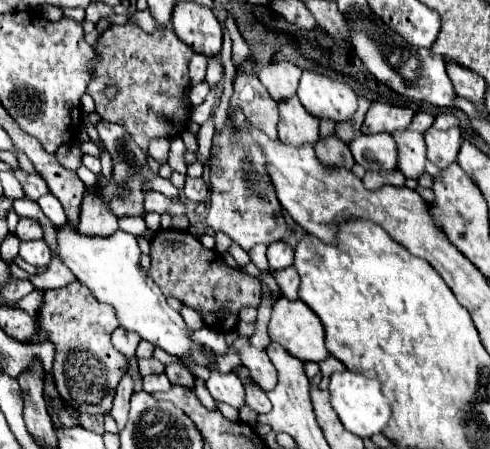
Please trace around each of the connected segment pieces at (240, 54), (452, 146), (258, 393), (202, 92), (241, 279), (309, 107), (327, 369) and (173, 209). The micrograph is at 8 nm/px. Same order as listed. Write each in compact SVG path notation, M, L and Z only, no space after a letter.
M227 16L225 26L227 26L227 30L229 30L229 34L231 34L231 40L233 40L233 52L231 52L233 64L239 66L243 60L247 60L247 58L251 56L251 50L249 50L247 42L241 38L241 34L239 34L239 30L237 30L237 24L235 24L235 20L233 20L231 16Z
M429 128L425 132L425 144L427 144L427 158L439 168L447 168L457 160L461 148L461 132L459 128L449 130Z
M253 381L244 384L246 404L258 414L267 414L272 410L272 404L263 391Z
M205 81L192 86L188 94L191 106L194 107L203 103L207 94L210 92L210 89L211 89L210 86Z
M157 230L151 238L151 268L149 278L163 290L165 296L181 300L185 306L203 316L205 326L215 332L231 332L239 322L239 312L245 306L259 308L263 300L261 282L229 268L217 250L207 250L199 238L183 230Z
M303 72L297 98L303 108L319 120L345 122L351 120L357 110L357 94L347 84L317 72Z
M327 356L325 360L321 360L319 368L321 368L323 376L331 376L333 372L343 372L345 370L345 366L335 356Z
M147 192L147 194L145 194L145 200L143 200L143 214L149 214L149 212L157 212L157 214L171 212L171 216L187 214L185 204L183 204L181 200L173 202L173 200L169 200L169 198L165 198L161 192Z

